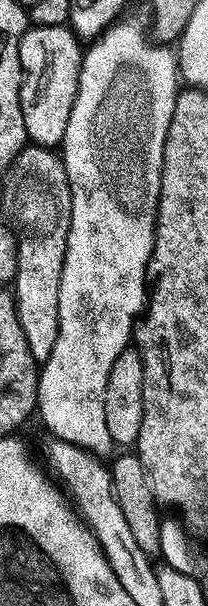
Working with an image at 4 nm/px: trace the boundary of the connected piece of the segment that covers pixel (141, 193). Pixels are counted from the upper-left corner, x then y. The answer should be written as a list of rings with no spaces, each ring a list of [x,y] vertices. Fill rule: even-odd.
[[[117,20],[99,35],[91,43],[92,46],[83,51],[80,59],[80,75],[78,76],[78,92],[74,96],[74,108],[70,108],[70,120],[66,124],[66,132],[64,133],[64,140],[62,143],[62,157],[64,160],[64,167],[66,168],[66,176],[70,180],[70,192],[72,193],[72,215],[70,216],[70,232],[68,233],[68,243],[66,244],[66,260],[62,264],[62,288],[58,288],[58,340],[54,344],[54,348],[50,352],[50,356],[39,367],[38,373],[40,379],[38,380],[38,392],[36,393],[36,405],[38,407],[38,418],[44,421],[44,426],[49,431],[47,432],[51,437],[61,438],[64,442],[82,448],[86,452],[95,454],[97,456],[111,455],[114,450],[114,443],[110,432],[106,429],[106,380],[110,380],[110,368],[114,364],[114,360],[118,360],[118,356],[122,356],[124,350],[129,349],[130,343],[134,338],[134,323],[141,317],[142,311],[146,306],[146,287],[148,286],[148,261],[152,255],[154,248],[154,236],[156,235],[156,209],[158,208],[158,200],[160,199],[160,189],[162,188],[162,160],[164,159],[164,149],[166,148],[166,132],[170,128],[170,120],[174,116],[174,104],[176,103],[176,95],[178,93],[178,71],[176,68],[176,55],[167,45],[161,44],[153,40],[140,26],[135,26],[132,22],[123,22]]]

